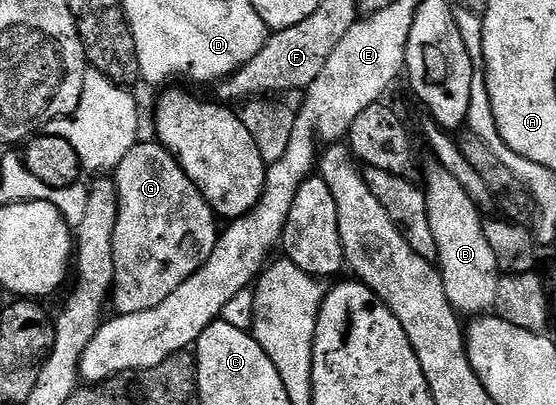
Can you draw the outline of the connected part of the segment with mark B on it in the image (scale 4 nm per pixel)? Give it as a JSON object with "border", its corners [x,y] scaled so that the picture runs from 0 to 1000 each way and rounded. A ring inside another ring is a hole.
{"border":[[[773,398],[766,412],[763,474],[770,556],[777,556],[777,585],[784,585],[784,657],[795,674],[799,723],[806,723],[806,743],[826,780],[865,780],[887,760],[899,686],[892,635],[871,585],[869,523],[835,477],[835,457],[784,398]]]}

